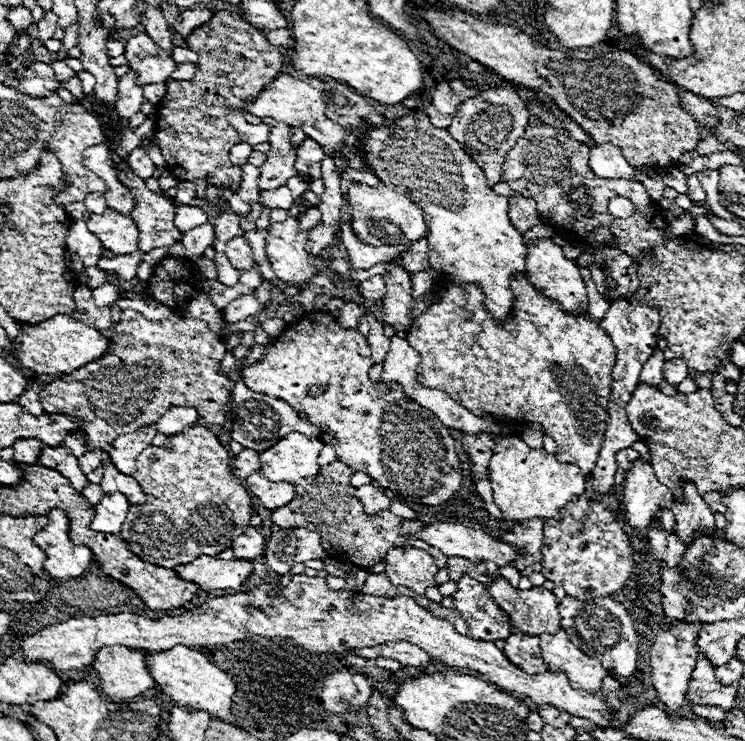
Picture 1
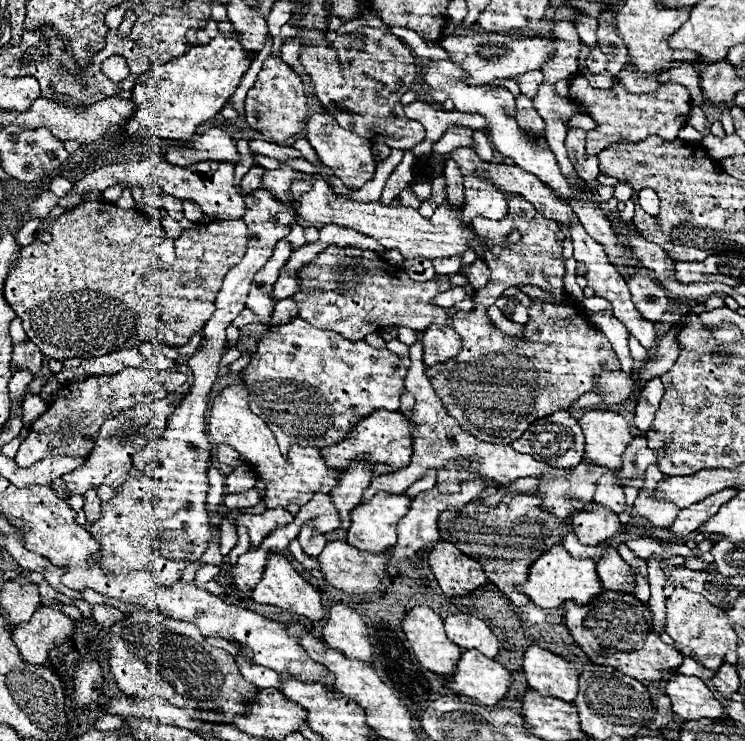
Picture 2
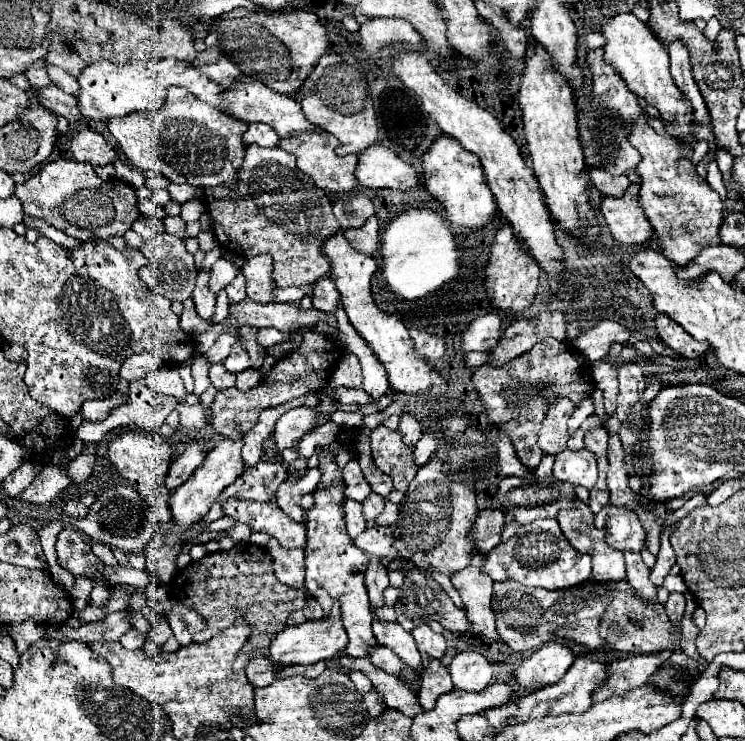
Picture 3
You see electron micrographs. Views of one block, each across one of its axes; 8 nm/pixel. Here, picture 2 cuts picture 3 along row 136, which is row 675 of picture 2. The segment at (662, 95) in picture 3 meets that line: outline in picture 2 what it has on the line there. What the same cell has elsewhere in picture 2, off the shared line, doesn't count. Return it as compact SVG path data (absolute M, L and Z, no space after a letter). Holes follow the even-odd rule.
M674 674L666 684L666 694L672 700L674 712L684 720L726 716L722 704L714 698L710 688L696 676Z

